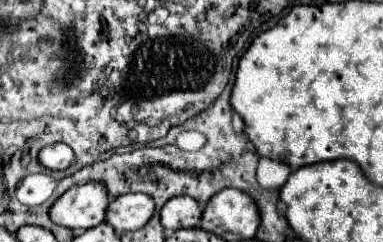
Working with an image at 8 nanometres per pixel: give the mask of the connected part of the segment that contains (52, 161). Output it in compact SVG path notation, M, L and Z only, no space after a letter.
M56 143L56 145L48 145L40 151L38 161L52 171L64 171L72 165L74 159L74 151L66 145L66 143Z

